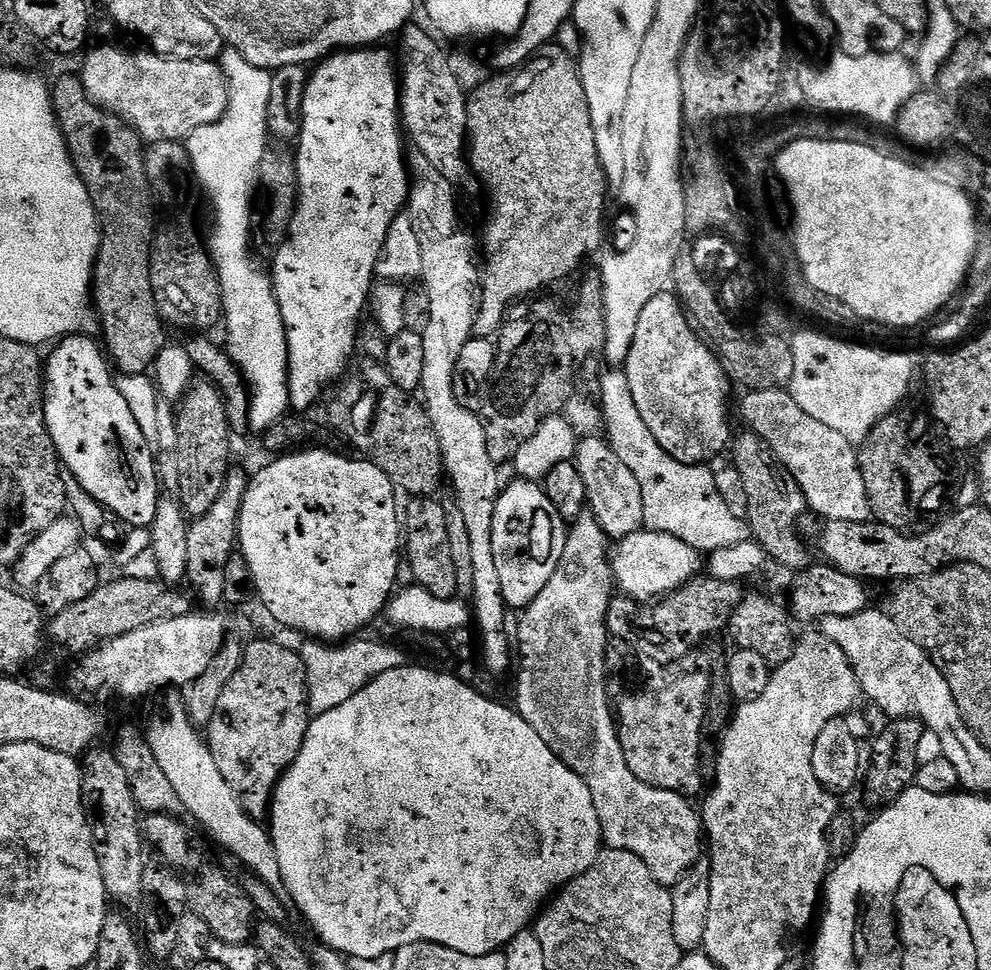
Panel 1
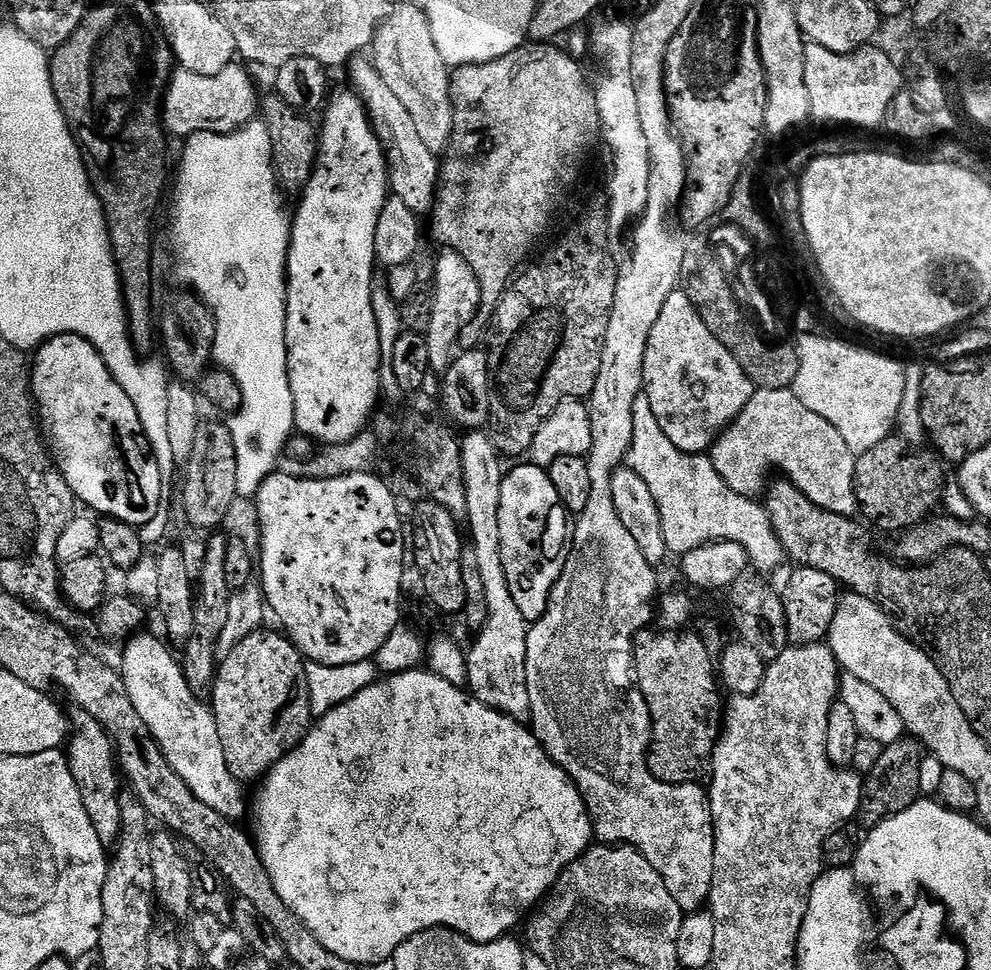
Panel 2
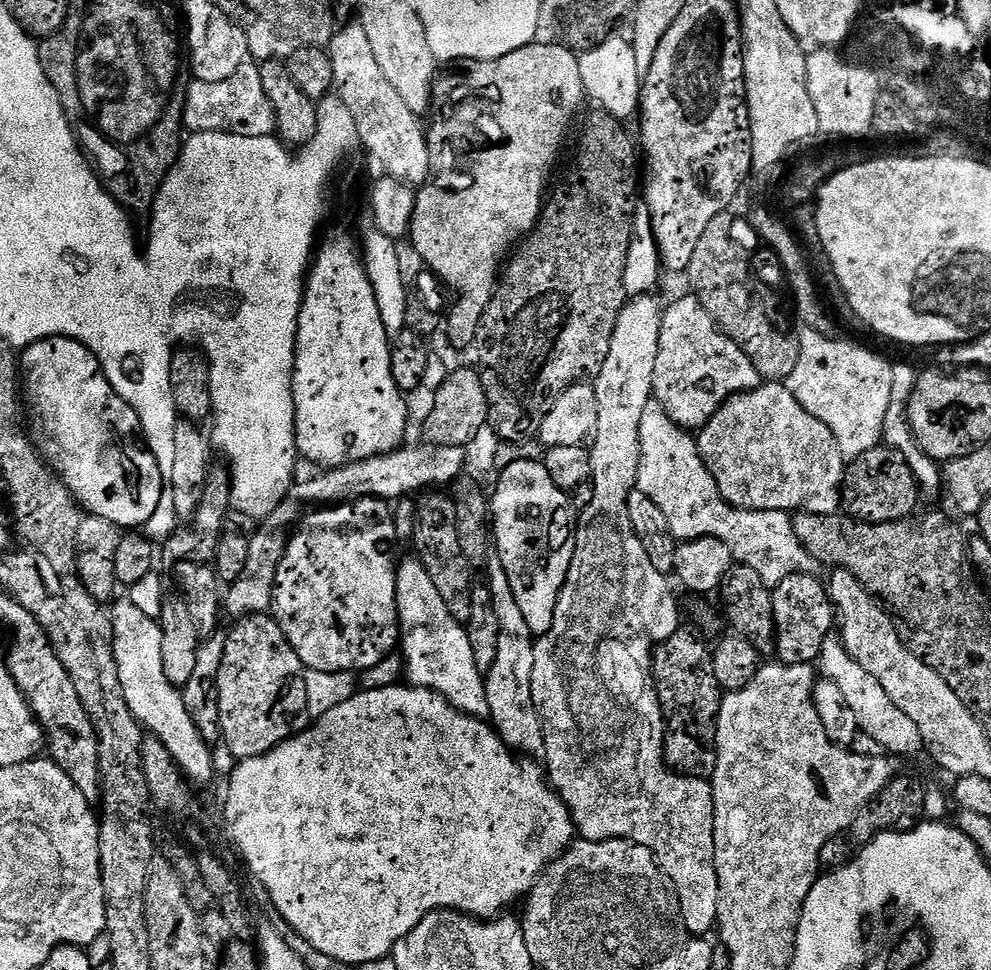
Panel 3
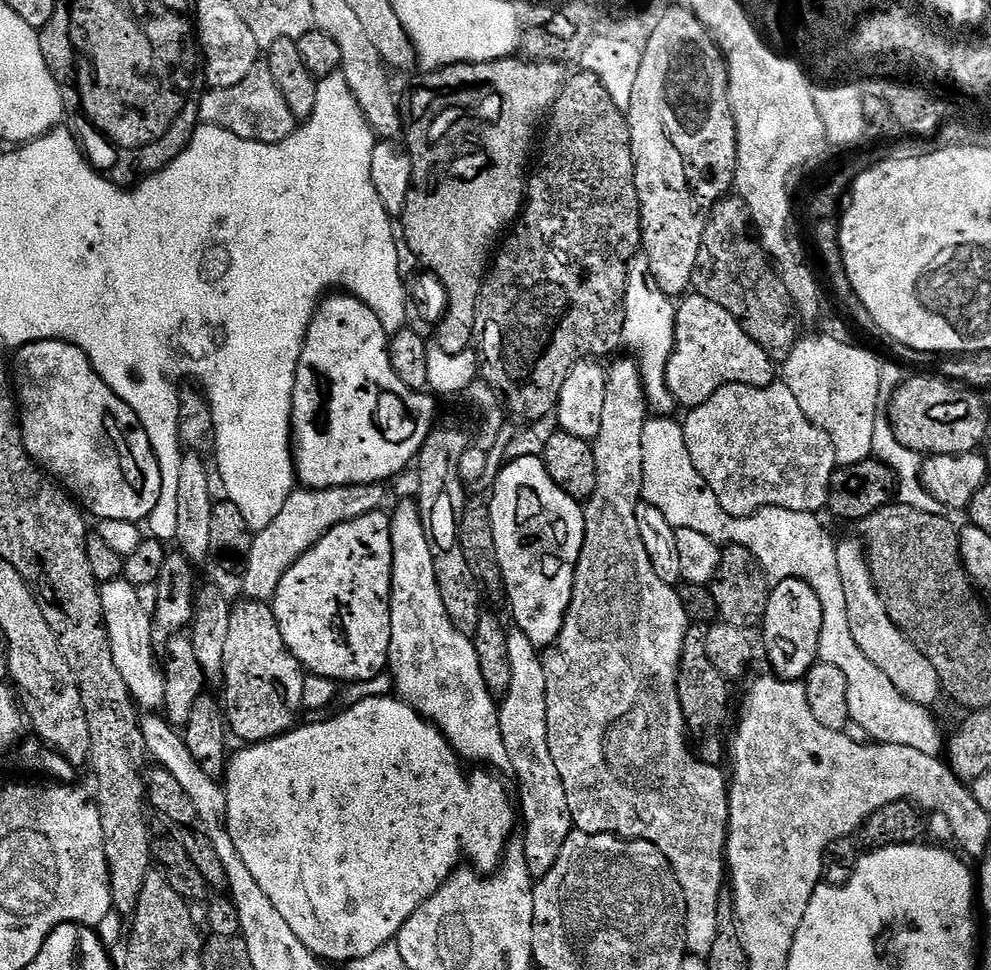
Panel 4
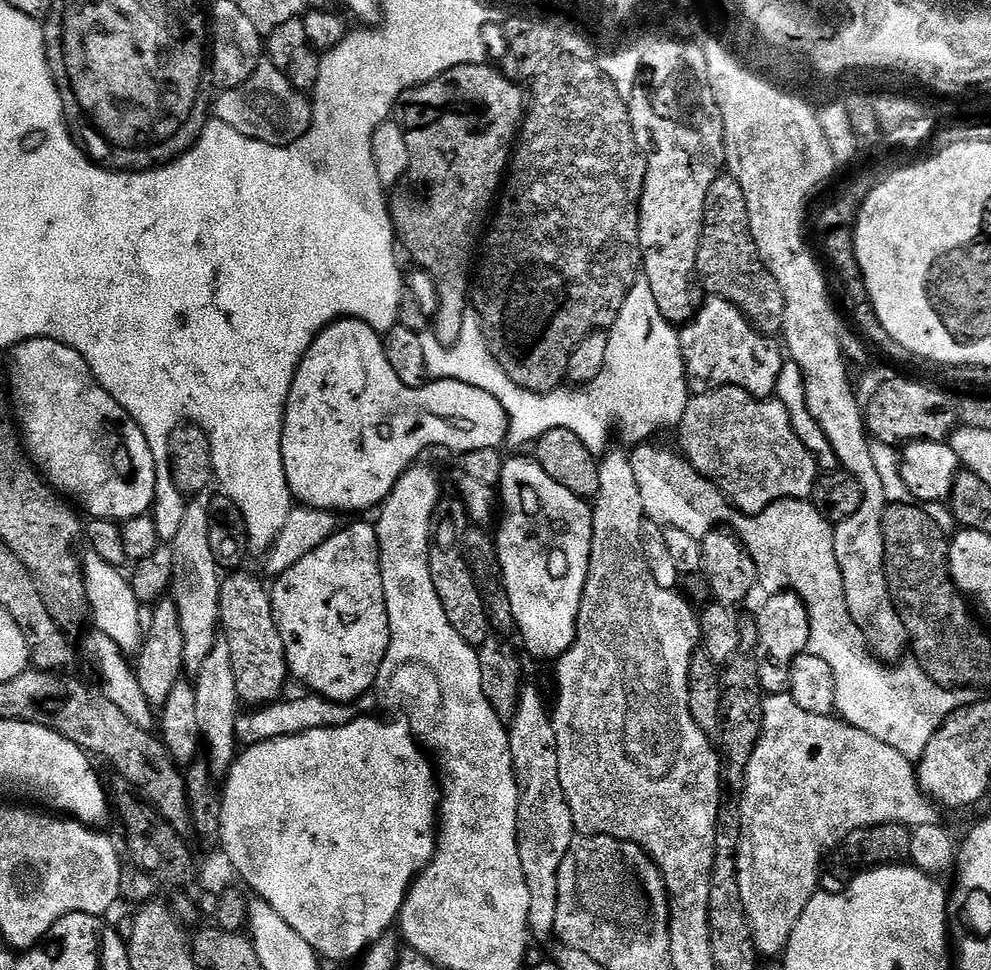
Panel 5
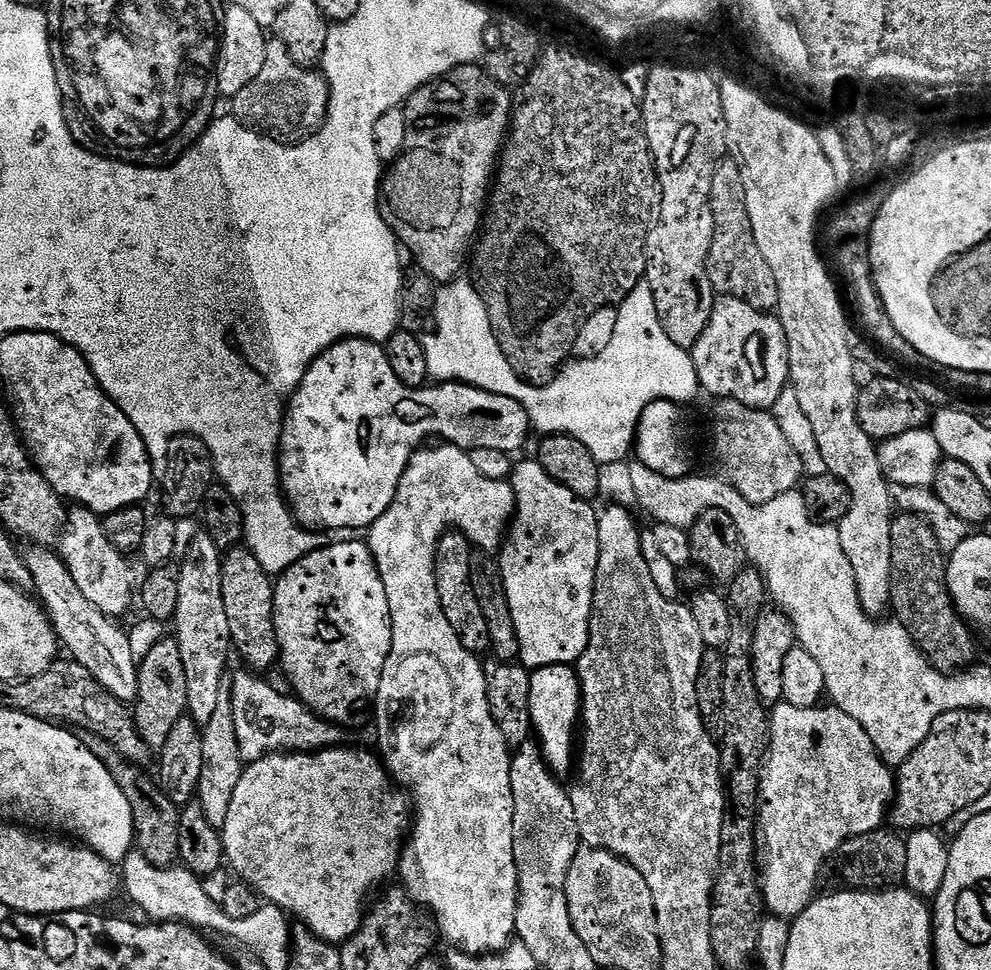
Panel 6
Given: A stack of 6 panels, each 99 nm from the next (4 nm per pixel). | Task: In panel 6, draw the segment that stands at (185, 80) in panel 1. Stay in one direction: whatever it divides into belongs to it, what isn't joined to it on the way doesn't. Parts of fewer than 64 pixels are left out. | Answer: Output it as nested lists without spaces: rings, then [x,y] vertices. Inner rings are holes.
[[[269,39],[266,62],[258,78],[231,97],[231,115],[243,128],[267,137],[280,146],[308,141],[328,121],[328,81],[319,71],[302,68],[286,54],[286,46],[278,39]]]

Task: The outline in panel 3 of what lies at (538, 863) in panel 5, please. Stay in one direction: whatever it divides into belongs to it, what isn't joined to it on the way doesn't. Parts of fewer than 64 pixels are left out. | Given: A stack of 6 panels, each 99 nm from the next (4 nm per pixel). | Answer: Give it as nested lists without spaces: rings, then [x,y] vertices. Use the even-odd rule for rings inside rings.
[[[489,559],[486,571],[488,571],[486,583],[492,595],[494,614],[498,614],[500,627],[498,654],[484,682],[490,723],[496,733],[504,739],[504,743],[517,753],[540,754],[544,751],[544,727],[532,701],[532,675],[536,649],[534,637],[530,626],[526,626],[526,618],[522,618],[522,609],[518,607],[518,601],[514,598],[514,590],[510,590],[510,578],[506,578],[506,570],[502,570],[500,559]]]

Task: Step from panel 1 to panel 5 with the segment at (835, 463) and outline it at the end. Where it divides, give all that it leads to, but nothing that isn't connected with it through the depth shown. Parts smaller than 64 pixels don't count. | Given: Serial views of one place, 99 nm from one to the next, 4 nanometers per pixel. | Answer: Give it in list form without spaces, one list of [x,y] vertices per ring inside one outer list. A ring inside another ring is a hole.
[[[734,386],[709,387],[707,392],[696,392],[689,399],[686,414],[678,425],[679,451],[716,487],[729,504],[746,516],[759,516],[779,500],[808,500],[818,475],[817,453],[806,447],[795,433],[795,425],[786,406],[777,398],[752,396]]]

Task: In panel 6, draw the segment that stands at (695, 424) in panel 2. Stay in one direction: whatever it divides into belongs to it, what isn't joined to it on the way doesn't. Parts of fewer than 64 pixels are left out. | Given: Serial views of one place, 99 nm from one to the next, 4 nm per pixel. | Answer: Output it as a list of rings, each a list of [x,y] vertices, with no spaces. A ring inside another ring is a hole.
[[[720,296],[713,303],[710,322],[706,330],[702,330],[702,338],[698,338],[698,342],[690,349],[690,355],[700,379],[701,389],[720,400],[737,400],[751,408],[772,410],[779,395],[790,384],[786,330],[779,315],[754,310],[754,306],[738,298]]]

